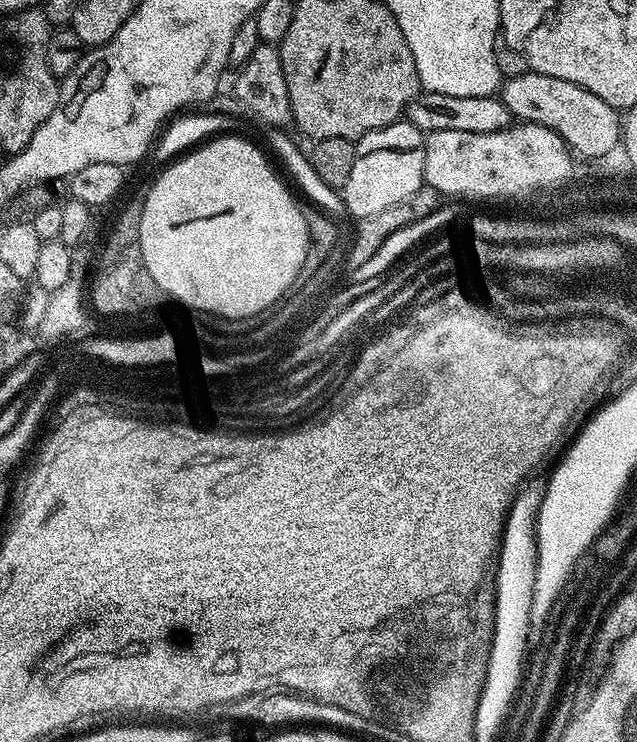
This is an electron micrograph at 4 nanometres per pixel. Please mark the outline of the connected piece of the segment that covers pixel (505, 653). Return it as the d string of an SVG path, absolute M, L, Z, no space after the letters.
M531 477L518 491L508 511L507 522L504 524L504 534L498 549L498 568L496 570L496 603L494 610L494 636L491 646L491 656L488 662L487 674L479 703L476 719L484 724L484 720L498 720L508 698L510 688L514 686L514 678L518 672L520 658L520 636L525 631L530 588L532 587L534 564L534 546L532 532L534 510L542 493L541 477Z

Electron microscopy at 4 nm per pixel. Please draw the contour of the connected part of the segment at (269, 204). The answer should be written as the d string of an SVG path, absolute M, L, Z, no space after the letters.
M217 135L215 138L201 143L195 150L181 155L179 159L164 168L167 175L160 180L155 191L152 192L151 200L148 200L147 211L144 212L143 241L148 267L151 268L152 273L155 273L160 284L164 285L164 288L168 288L168 291L175 292L176 296L180 296L182 300L187 300L190 304L233 315L243 315L263 308L264 304L275 299L275 296L279 295L280 289L292 280L293 272L296 272L297 265L300 265L301 256L304 256L305 232L304 221L301 220L300 213L292 205L293 189L288 189L280 181L281 173L279 171L276 173L268 165L267 158L250 141L234 135Z

